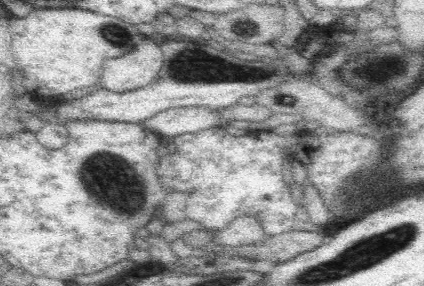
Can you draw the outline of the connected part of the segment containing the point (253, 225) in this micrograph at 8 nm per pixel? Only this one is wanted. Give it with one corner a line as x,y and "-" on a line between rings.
252,216
235,218
223,231
215,231
217,244
242,246
266,241
260,222

